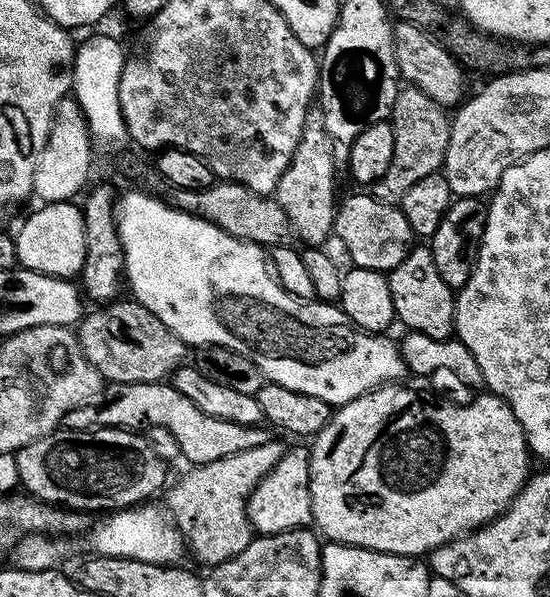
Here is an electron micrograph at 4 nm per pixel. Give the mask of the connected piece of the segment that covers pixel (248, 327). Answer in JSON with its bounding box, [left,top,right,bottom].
[117,190,405,409]

